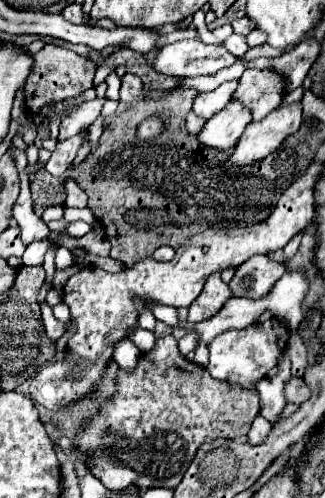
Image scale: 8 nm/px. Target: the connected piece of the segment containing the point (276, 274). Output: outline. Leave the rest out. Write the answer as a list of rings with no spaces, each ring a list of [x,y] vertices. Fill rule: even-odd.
[[[253,256],[237,268],[229,288],[233,296],[261,298],[283,276],[283,272],[285,266],[281,262],[273,262],[267,256]]]

